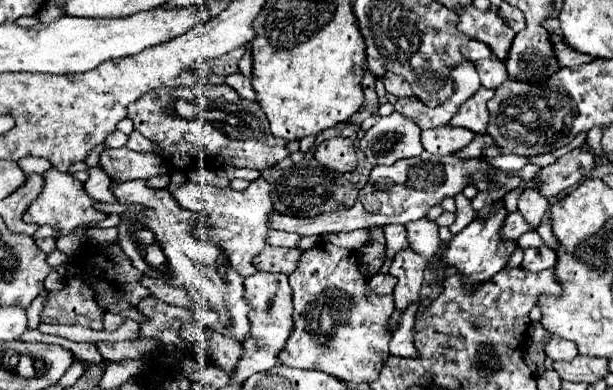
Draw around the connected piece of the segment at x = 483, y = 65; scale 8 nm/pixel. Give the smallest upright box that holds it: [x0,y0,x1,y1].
[474,58,510,88]

